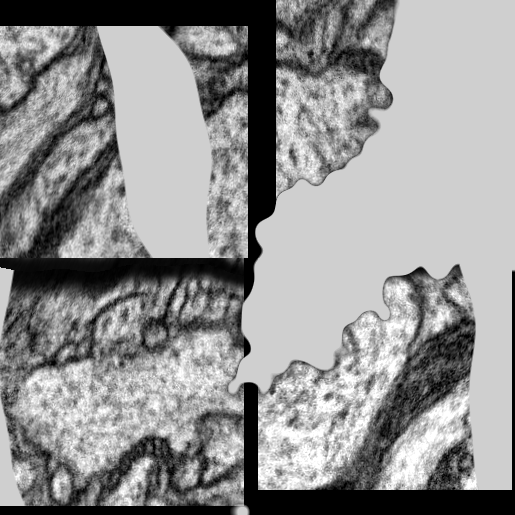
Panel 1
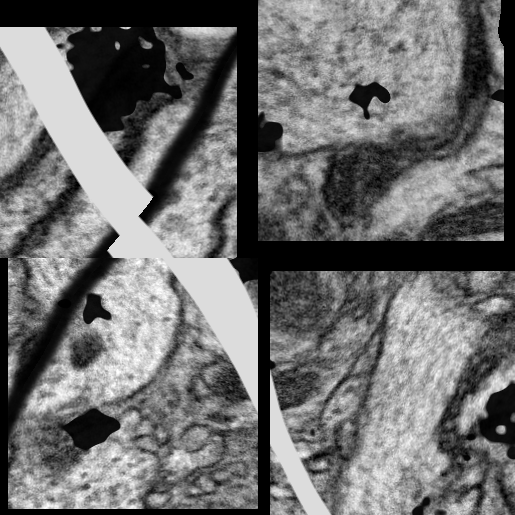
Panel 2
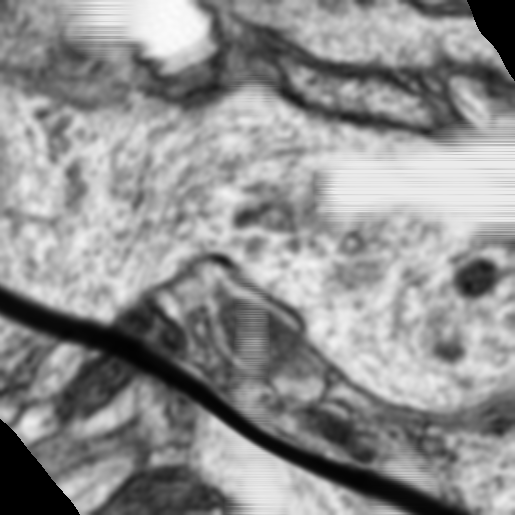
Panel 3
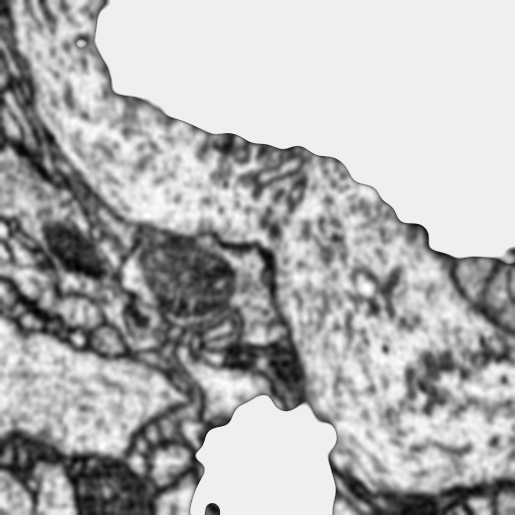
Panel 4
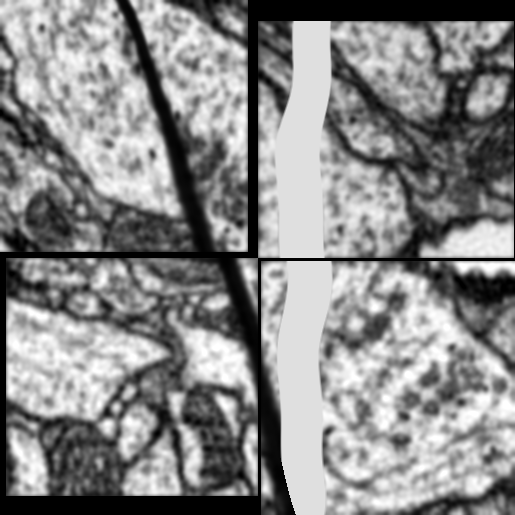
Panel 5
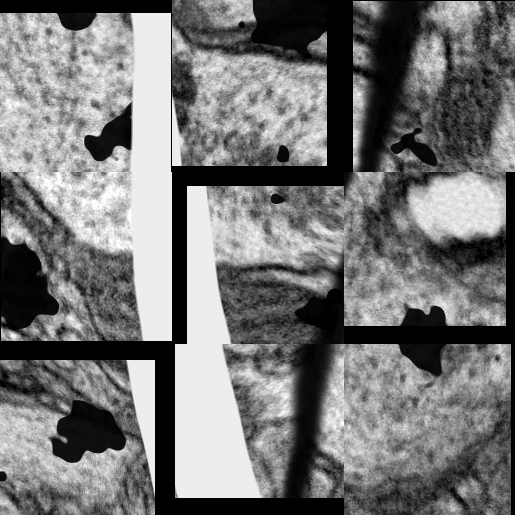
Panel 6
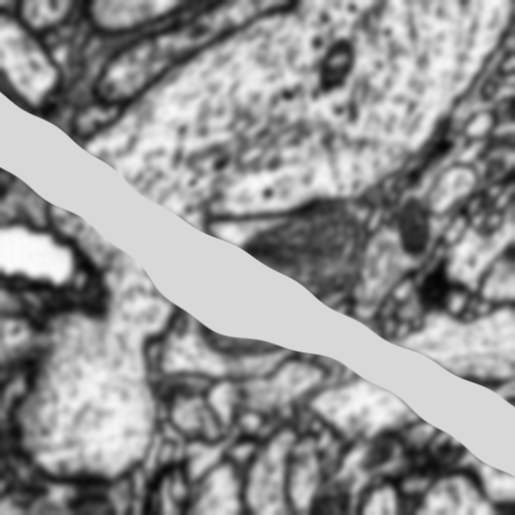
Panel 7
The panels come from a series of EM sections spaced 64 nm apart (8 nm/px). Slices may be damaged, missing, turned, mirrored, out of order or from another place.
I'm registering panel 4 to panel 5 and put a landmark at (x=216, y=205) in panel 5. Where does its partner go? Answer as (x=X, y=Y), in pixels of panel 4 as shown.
(x=271, y=182)

